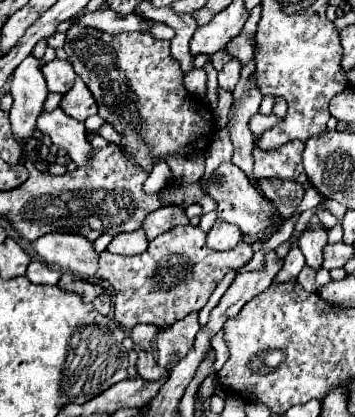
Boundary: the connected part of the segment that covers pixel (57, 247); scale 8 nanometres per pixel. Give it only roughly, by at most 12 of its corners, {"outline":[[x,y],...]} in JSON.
{"outline":[[46,233],[36,253],[56,269],[84,277],[98,271],[100,253],[76,233]]}

